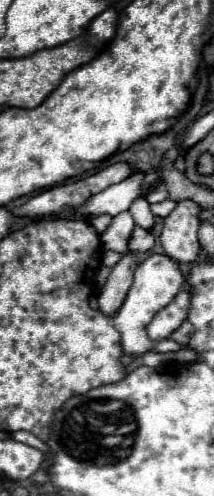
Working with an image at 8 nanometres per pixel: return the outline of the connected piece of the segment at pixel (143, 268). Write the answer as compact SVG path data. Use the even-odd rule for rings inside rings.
M153 253L137 267L135 281L133 281L129 293L127 293L127 299L121 305L121 309L117 311L117 315L113 317L113 325L121 333L121 345L123 345L125 353L139 357L139 355L143 355L147 351L153 351L153 349L161 351L161 353L185 349L179 343L157 343L157 341L151 341L147 337L147 333L145 333L145 327L151 323L151 315L155 315L165 305L169 305L183 287L185 287L185 275L181 273L179 263L173 257L165 255L165 253L161 253L161 255Z

